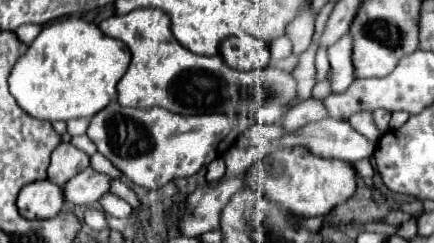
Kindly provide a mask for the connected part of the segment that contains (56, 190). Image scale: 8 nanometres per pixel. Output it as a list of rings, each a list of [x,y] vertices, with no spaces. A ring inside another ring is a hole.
[[[36,181],[18,193],[18,211],[26,219],[48,219],[56,217],[64,209],[62,189],[52,181]]]

